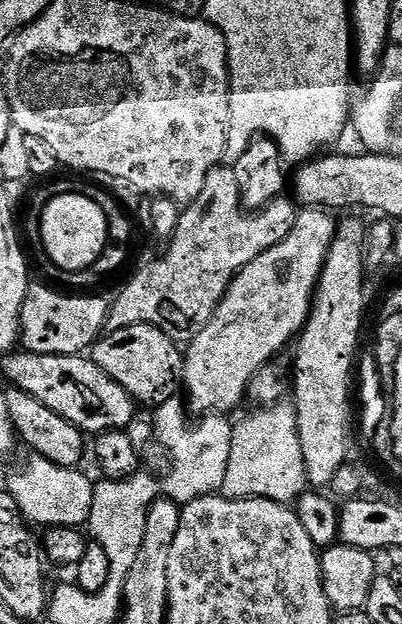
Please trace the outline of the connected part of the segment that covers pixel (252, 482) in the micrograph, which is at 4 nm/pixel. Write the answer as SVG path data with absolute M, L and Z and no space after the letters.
M290 402L271 404L258 411L262 412L254 412L247 420L233 425L232 450L221 495L230 500L271 500L277 504L293 505L308 488L304 450L298 433L298 412Z

